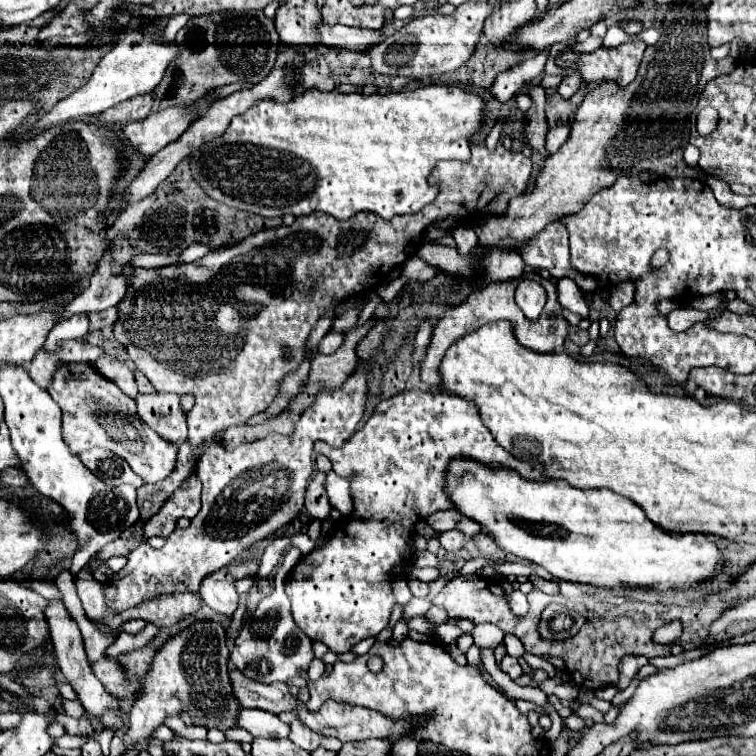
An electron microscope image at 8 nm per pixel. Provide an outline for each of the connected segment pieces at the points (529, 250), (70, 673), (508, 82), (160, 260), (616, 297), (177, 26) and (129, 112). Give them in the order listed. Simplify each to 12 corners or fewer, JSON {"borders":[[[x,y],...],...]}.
{"borders":[[[550,223],[518,253],[554,279],[570,271],[569,233]],[[62,601],[46,621],[58,667],[84,711],[124,735],[122,705],[88,667],[80,631]],[[548,55],[526,59],[502,71],[492,95],[506,103],[540,77]],[[138,254],[127,270],[165,267],[175,264],[177,255]],[[634,281],[610,287],[608,303],[622,309],[634,301]],[[190,15],[170,17],[164,37],[172,41],[188,21]],[[154,91],[112,107],[104,117],[128,123],[152,111]]]}

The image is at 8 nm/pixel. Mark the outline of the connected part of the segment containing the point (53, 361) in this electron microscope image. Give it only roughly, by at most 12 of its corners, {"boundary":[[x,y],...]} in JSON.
{"boundary":[[52,353],[34,355],[28,365],[32,381],[48,389],[60,359]]}

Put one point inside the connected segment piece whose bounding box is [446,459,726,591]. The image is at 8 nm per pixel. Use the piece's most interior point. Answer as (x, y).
(595, 537)

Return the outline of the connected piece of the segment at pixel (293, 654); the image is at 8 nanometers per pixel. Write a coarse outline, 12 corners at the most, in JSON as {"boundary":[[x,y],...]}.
{"boundary":[[284,585],[242,623],[230,659],[252,681],[308,671],[314,641]]}

